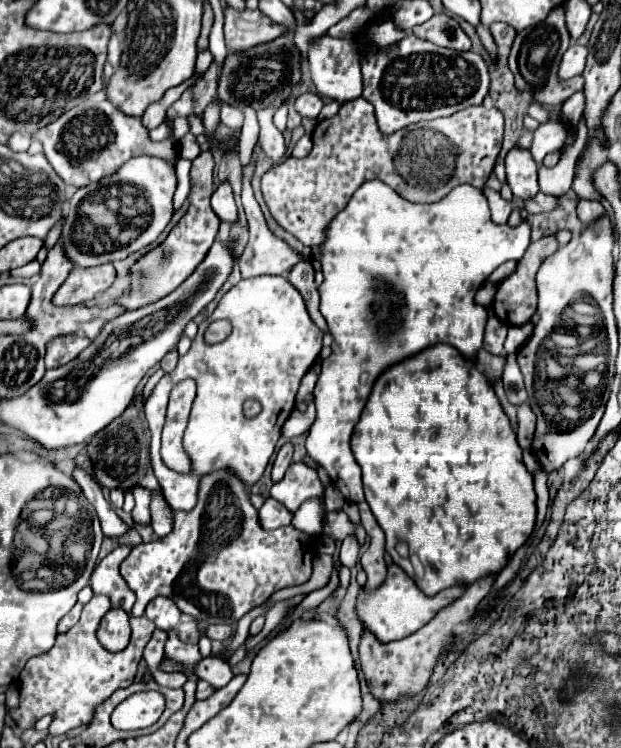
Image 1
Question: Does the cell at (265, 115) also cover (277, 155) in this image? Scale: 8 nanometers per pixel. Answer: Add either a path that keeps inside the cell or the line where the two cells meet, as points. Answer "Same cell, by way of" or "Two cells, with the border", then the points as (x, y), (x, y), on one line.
Same cell, by way of (275, 134)

